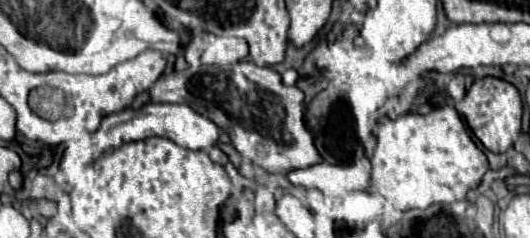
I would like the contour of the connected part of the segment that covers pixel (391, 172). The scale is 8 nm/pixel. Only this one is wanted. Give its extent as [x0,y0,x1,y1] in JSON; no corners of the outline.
[370,106,488,212]

